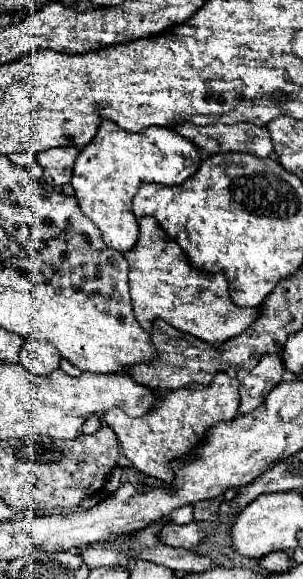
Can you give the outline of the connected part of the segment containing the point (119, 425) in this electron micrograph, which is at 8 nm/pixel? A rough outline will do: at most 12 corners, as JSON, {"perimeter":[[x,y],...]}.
{"perimeter":[[219,373],[135,419],[105,413],[135,469],[169,485],[175,457],[233,421],[239,381]]}

